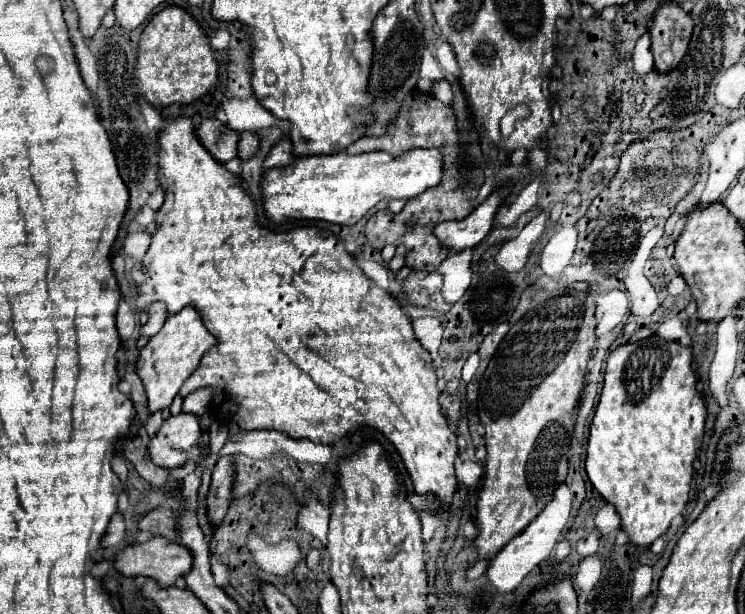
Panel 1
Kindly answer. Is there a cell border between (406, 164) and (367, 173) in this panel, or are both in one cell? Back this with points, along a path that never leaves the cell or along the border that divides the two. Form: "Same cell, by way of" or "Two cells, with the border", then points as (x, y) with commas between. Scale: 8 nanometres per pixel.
Same cell, by way of (386, 168)

